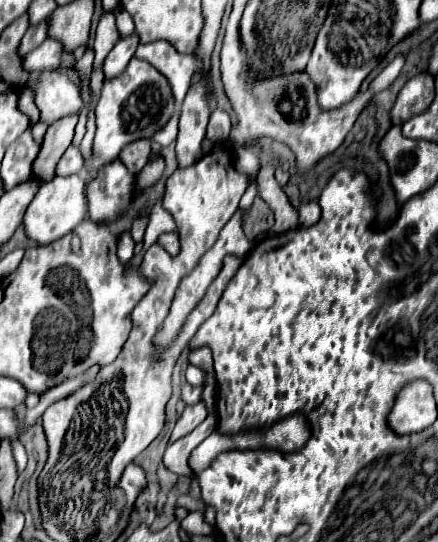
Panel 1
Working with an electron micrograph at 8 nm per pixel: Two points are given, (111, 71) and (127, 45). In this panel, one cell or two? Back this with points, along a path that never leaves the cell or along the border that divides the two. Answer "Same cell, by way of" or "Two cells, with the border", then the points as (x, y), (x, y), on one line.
Same cell, by way of (121, 57)

